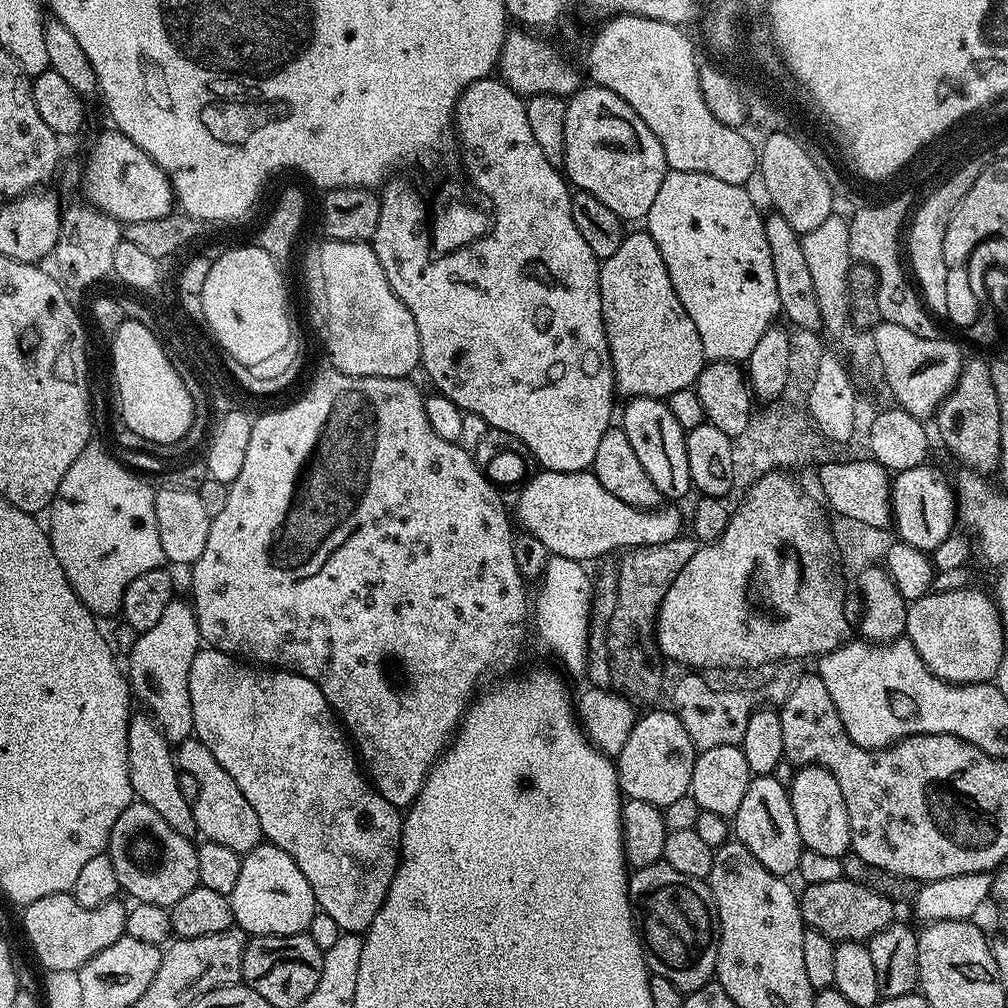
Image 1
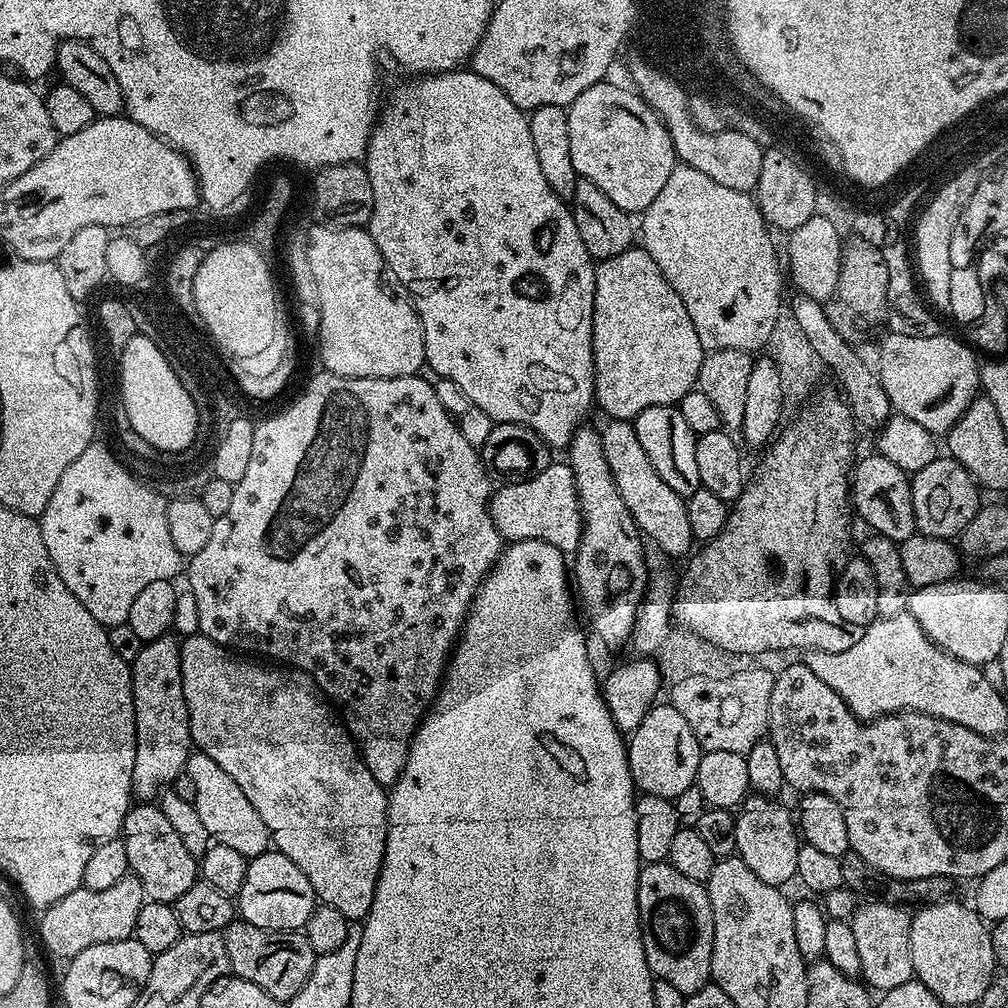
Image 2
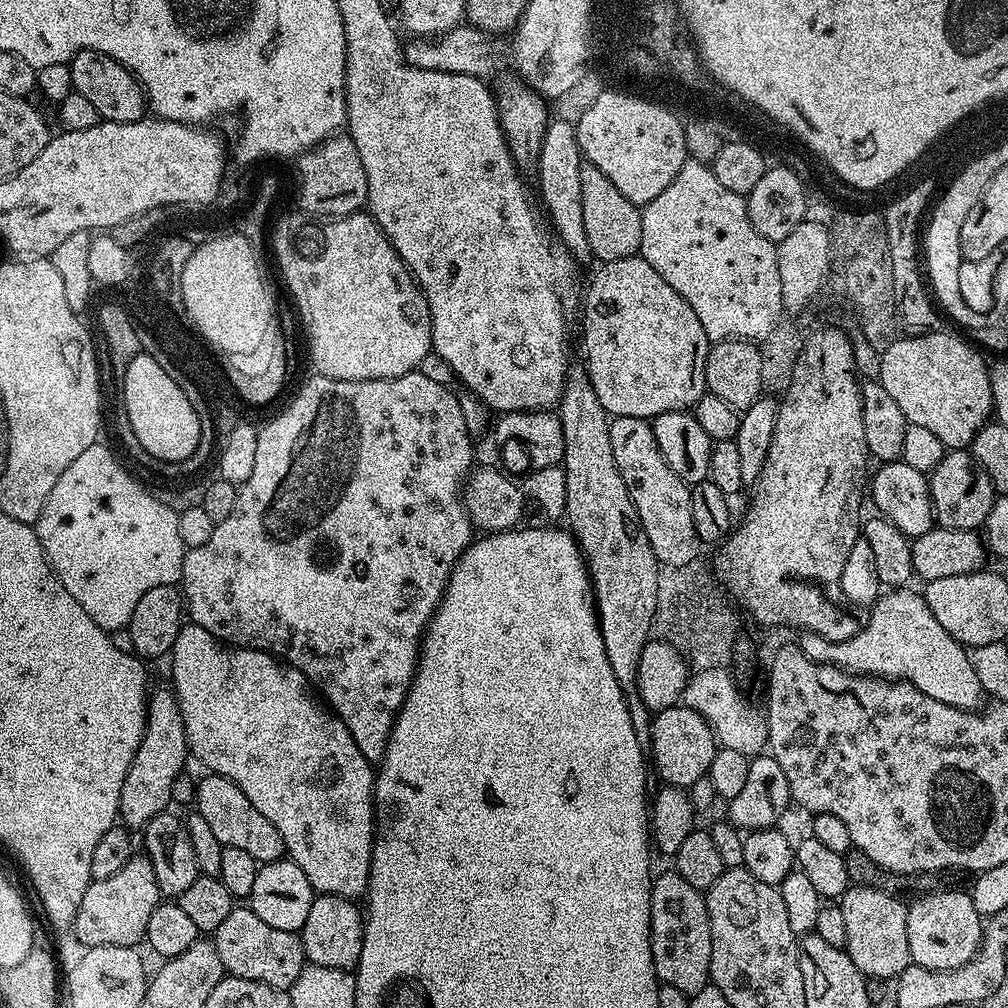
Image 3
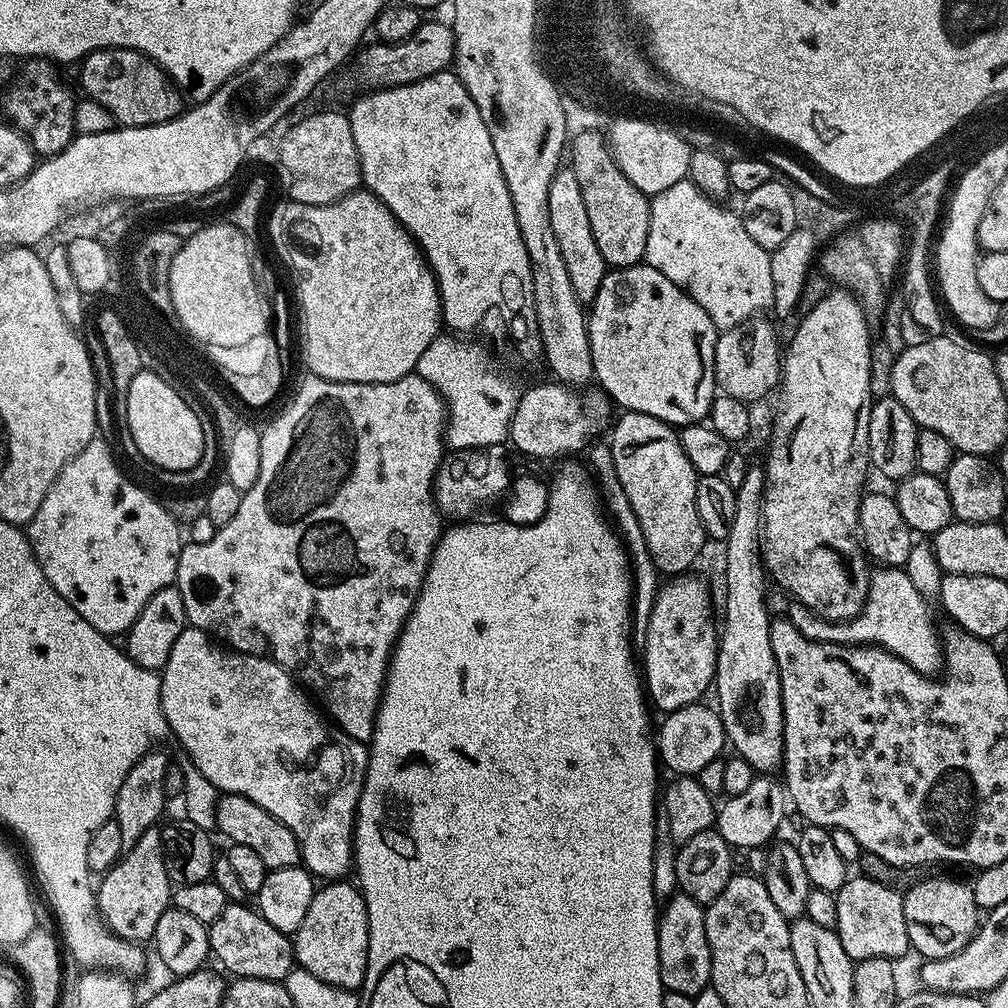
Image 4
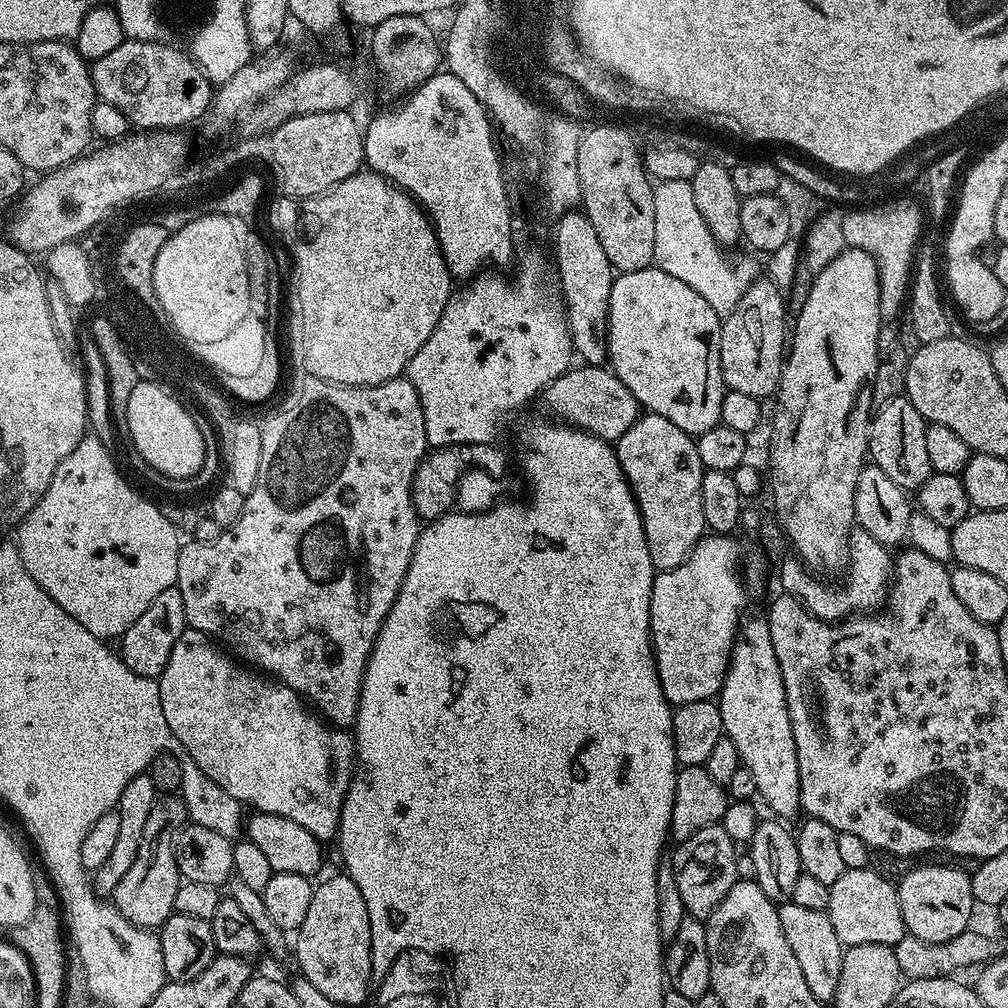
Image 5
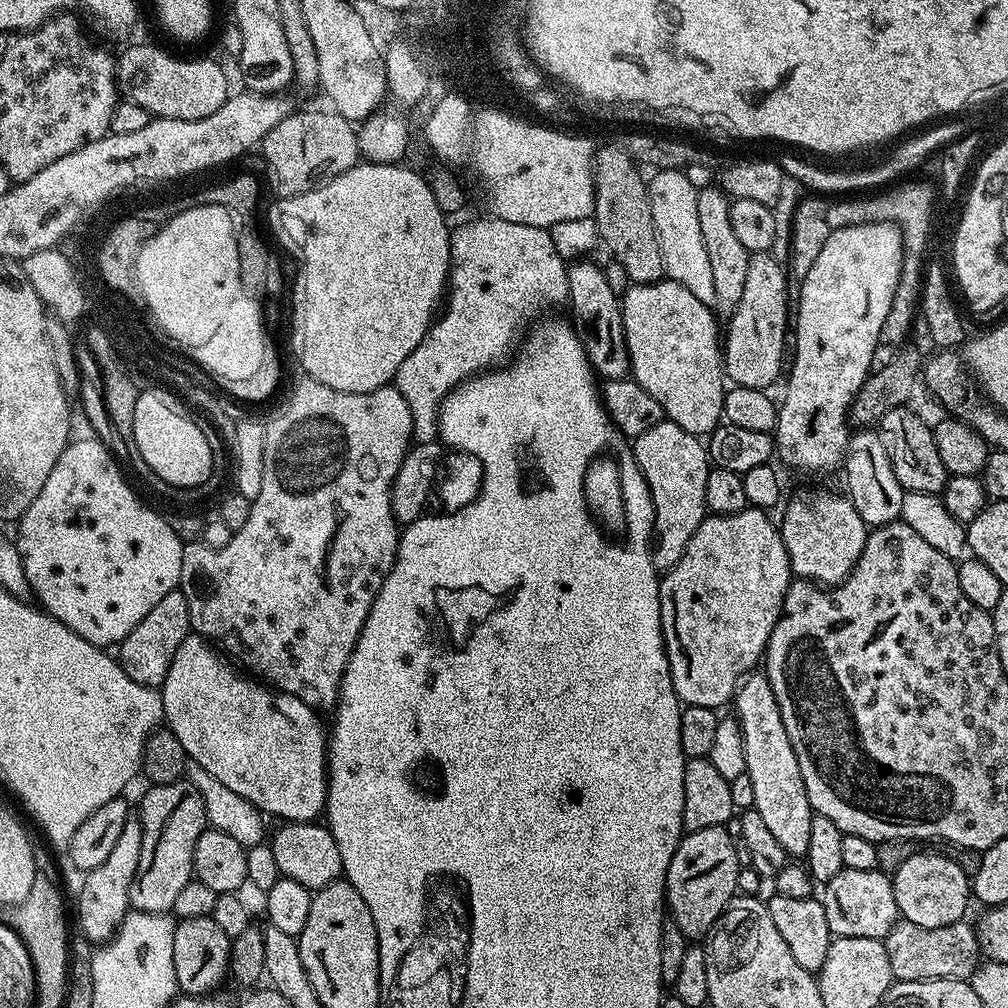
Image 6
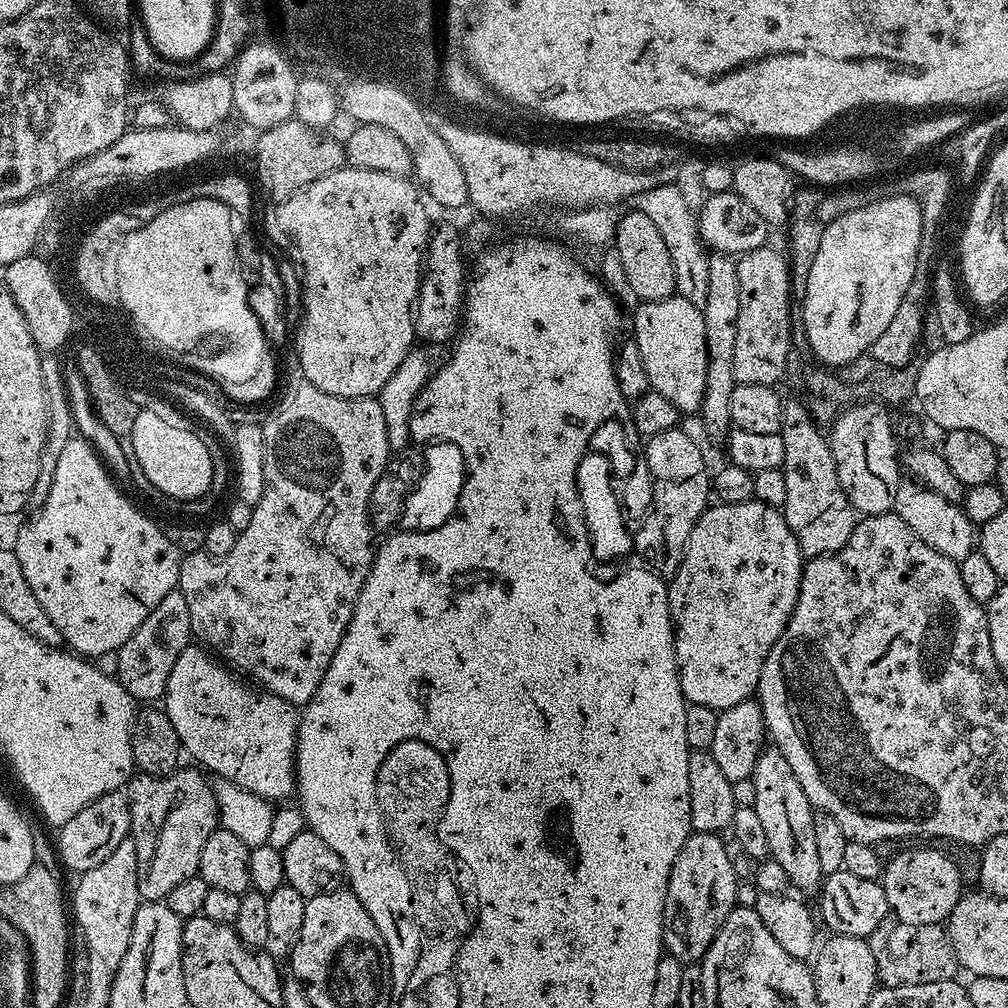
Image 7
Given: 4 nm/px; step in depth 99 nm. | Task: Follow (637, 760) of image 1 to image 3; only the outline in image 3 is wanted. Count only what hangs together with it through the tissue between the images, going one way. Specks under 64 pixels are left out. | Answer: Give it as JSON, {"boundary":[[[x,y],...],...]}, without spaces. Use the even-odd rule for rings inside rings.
{"boundary":[[[677,706],[675,708],[667,708],[661,712],[655,713],[652,721],[652,748],[650,751],[650,764],[654,769],[655,775],[659,777],[665,785],[673,788],[691,789],[694,782],[698,782],[698,778],[708,775],[710,770],[710,762],[714,762],[714,754],[716,753],[718,743],[712,728],[708,725],[706,718],[700,713],[696,713],[694,709],[685,706]]]}

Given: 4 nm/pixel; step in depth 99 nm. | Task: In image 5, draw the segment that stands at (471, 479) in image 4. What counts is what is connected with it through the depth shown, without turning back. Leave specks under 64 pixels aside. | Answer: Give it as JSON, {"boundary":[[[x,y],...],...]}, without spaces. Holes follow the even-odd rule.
{"boundary":[[[495,443],[465,444],[455,448],[433,448],[420,461],[412,483],[414,510],[421,521],[431,522],[440,516],[447,516],[456,503],[456,488],[466,469],[480,468],[489,475],[500,478],[508,468],[508,456]]]}

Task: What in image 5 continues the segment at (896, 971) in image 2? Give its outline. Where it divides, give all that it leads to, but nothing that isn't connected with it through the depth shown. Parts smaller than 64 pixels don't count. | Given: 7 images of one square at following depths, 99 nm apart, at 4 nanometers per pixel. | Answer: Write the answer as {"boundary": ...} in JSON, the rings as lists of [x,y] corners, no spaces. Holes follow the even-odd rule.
{"boundary":[[[870,866],[847,869],[842,874],[842,878],[838,878],[838,882],[831,884],[830,902],[826,911],[830,923],[834,926],[834,934],[838,934],[840,943],[847,947],[862,946],[863,943],[895,946],[906,935],[897,885],[889,877],[879,876]]]}

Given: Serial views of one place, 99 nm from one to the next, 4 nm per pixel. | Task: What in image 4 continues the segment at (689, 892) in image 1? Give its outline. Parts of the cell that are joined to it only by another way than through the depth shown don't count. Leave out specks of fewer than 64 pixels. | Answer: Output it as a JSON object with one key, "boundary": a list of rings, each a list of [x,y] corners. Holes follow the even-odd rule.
{"boundary":[[[677,890],[663,901],[658,912],[658,966],[664,987],[695,997],[712,979],[710,942],[706,942],[705,905]]]}

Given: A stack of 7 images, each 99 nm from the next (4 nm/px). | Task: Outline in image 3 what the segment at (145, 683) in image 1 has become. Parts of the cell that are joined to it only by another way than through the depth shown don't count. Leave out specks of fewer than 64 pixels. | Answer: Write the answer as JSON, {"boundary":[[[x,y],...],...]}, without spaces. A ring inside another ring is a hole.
{"boundary":[[[168,686],[153,687],[148,694],[148,713],[142,742],[126,770],[126,782],[122,782],[119,819],[123,827],[142,830],[159,812],[165,811],[172,804],[170,786],[174,786],[174,778],[185,771],[187,764],[184,763],[187,760],[190,760],[188,739],[176,694]]]}

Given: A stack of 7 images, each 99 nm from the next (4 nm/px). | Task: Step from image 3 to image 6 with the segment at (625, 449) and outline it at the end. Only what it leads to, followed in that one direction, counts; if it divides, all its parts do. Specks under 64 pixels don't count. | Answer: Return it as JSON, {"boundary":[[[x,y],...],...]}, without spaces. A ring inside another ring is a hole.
{"boundary":[[[667,418],[646,430],[646,434],[635,437],[631,449],[654,502],[652,565],[658,570],[667,570],[680,561],[690,538],[694,538],[694,530],[698,530],[705,518],[706,478],[710,467],[708,450],[701,437],[682,430],[682,426]]]}

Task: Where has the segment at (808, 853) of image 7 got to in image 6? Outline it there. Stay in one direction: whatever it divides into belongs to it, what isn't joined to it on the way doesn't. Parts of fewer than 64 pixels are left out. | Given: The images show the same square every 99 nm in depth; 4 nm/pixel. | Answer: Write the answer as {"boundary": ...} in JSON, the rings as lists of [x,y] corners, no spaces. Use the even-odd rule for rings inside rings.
{"boundary":[[[756,675],[745,676],[734,697],[734,716],[740,721],[742,746],[746,750],[746,771],[750,782],[754,782],[754,811],[762,814],[767,828],[778,838],[789,857],[804,858],[808,855],[814,813],[798,770],[798,754],[794,754],[790,734],[786,734],[786,726],[782,723],[778,698],[774,698],[767,675]]]}

